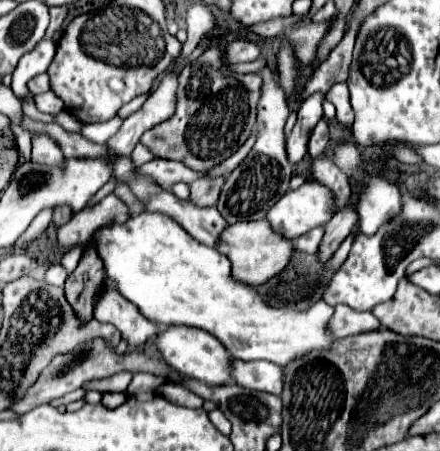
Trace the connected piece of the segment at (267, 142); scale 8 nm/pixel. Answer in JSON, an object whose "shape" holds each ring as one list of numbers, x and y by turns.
{"shape":[[262,69,262,97,258,103,258,141,248,153,246,161,238,165,228,177,222,187,220,199,218,199,218,211,222,217,234,225,238,221,254,221,254,219,264,219,266,213,278,203,278,197,282,197,288,191,288,183,292,177,294,165,288,161,286,155,286,135,284,135,284,125,290,115,290,109,284,99,284,91,278,87,274,73,270,69]]}

